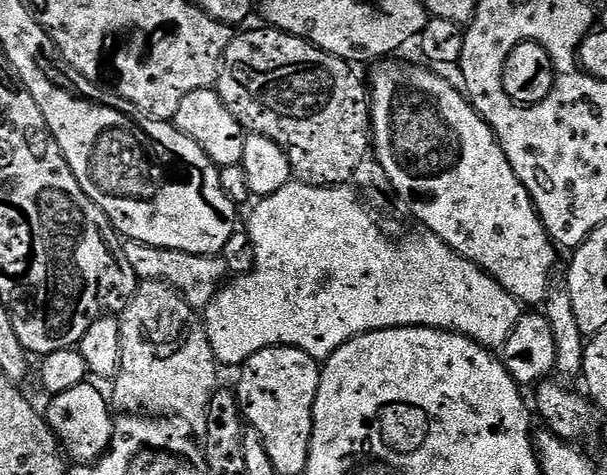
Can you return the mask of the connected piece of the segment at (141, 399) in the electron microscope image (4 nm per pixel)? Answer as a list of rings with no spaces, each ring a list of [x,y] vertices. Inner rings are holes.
[[[143,281],[134,294],[130,305],[120,315],[122,324],[122,362],[121,371],[113,384],[113,407],[122,414],[130,416],[169,416],[184,421],[195,435],[205,435],[206,414],[218,382],[220,363],[214,357],[212,344],[208,342],[208,332],[203,315],[182,297],[181,291],[167,282]]]

